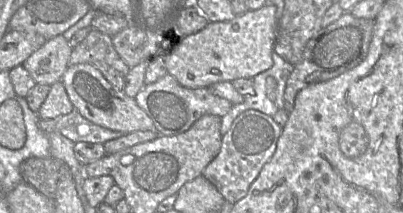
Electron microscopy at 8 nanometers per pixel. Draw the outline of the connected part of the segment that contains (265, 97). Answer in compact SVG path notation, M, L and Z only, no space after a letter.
M274 50L272 59L273 65L270 69L252 78L255 94L245 95L242 103L233 105L230 111L221 117L222 136L228 132L238 115L246 110L257 110L271 117L278 110L284 110L286 83L294 65L284 60Z

